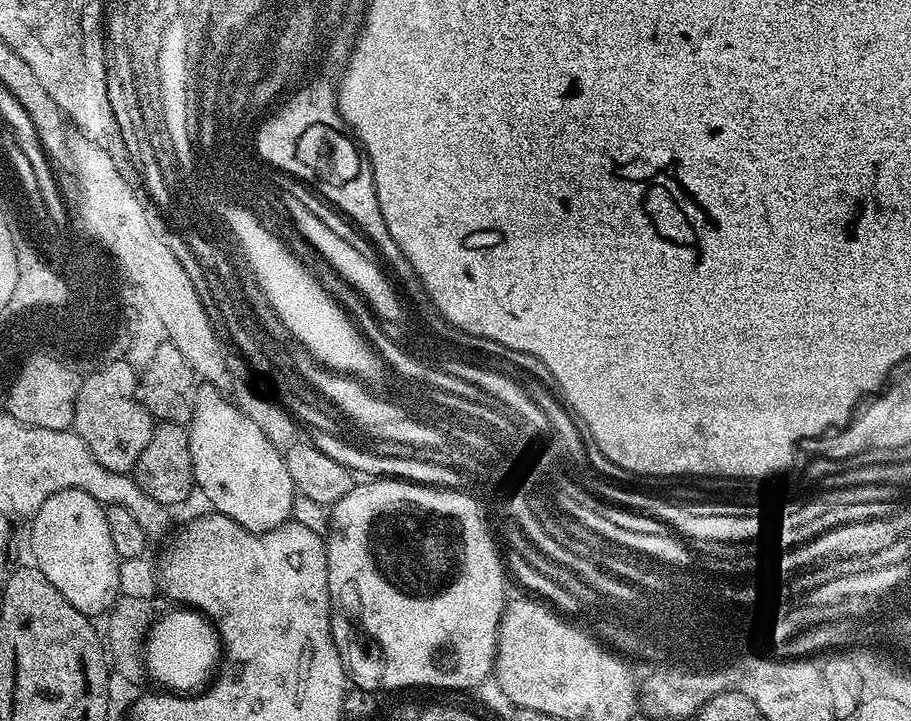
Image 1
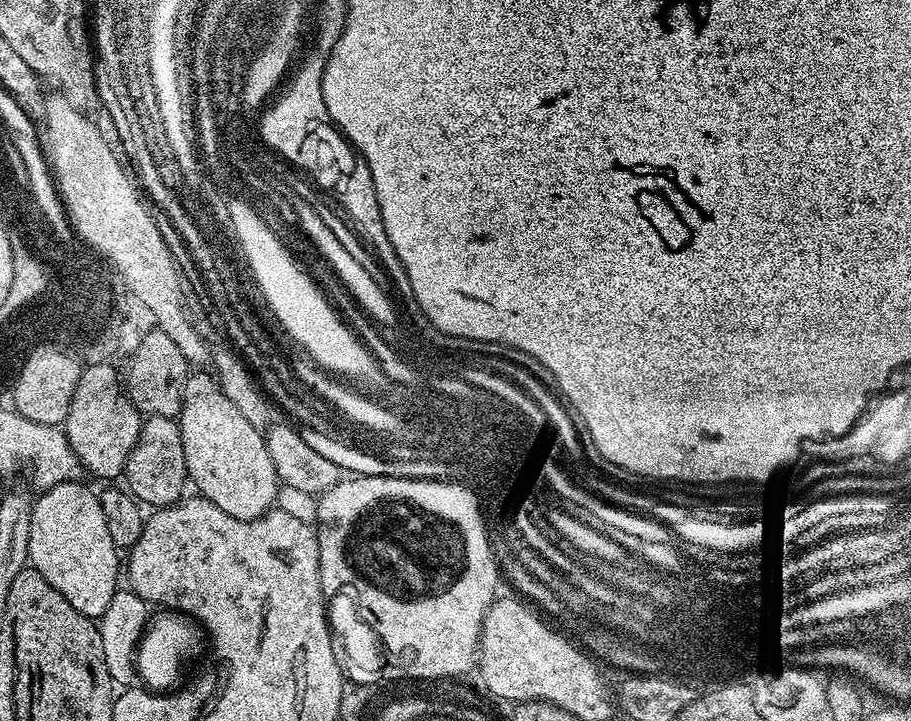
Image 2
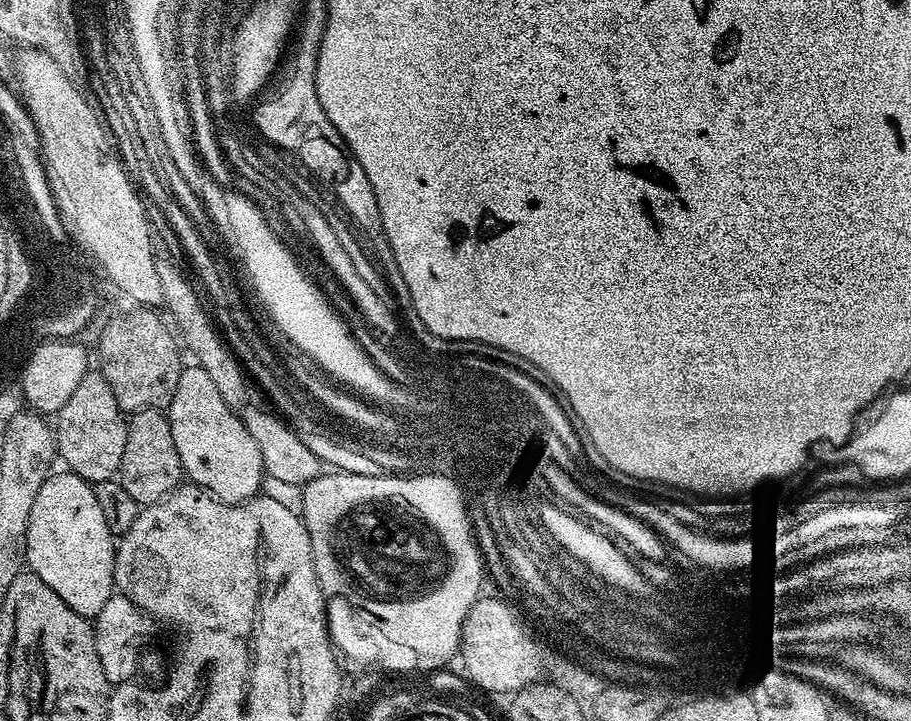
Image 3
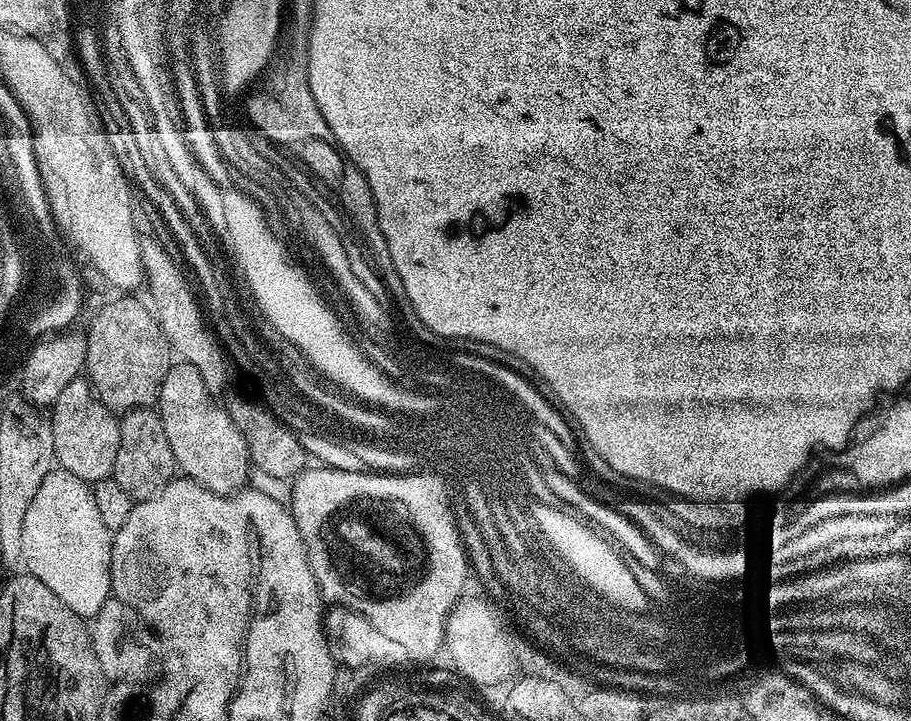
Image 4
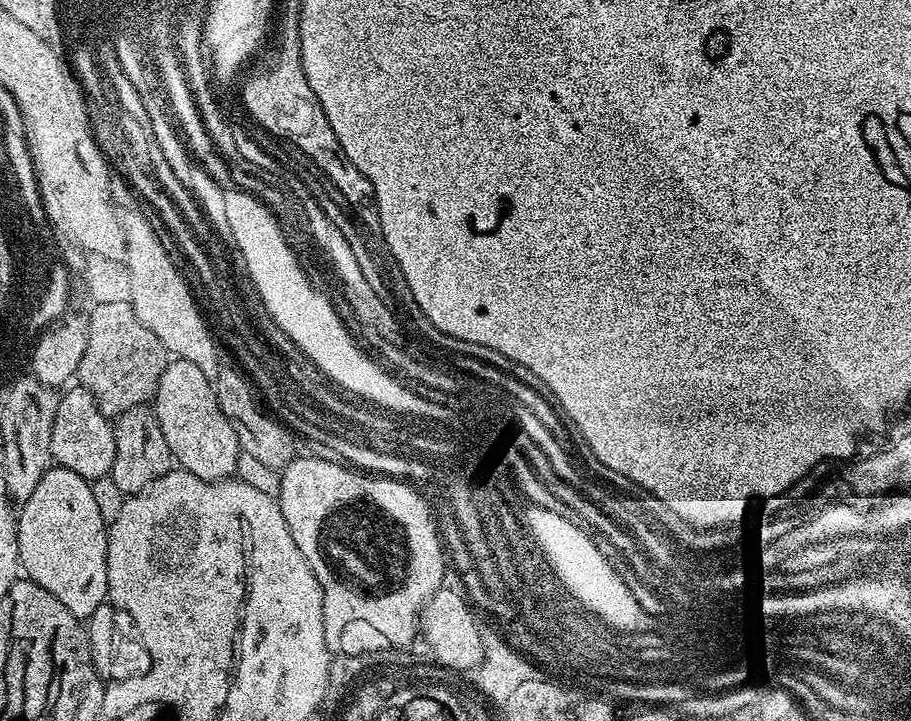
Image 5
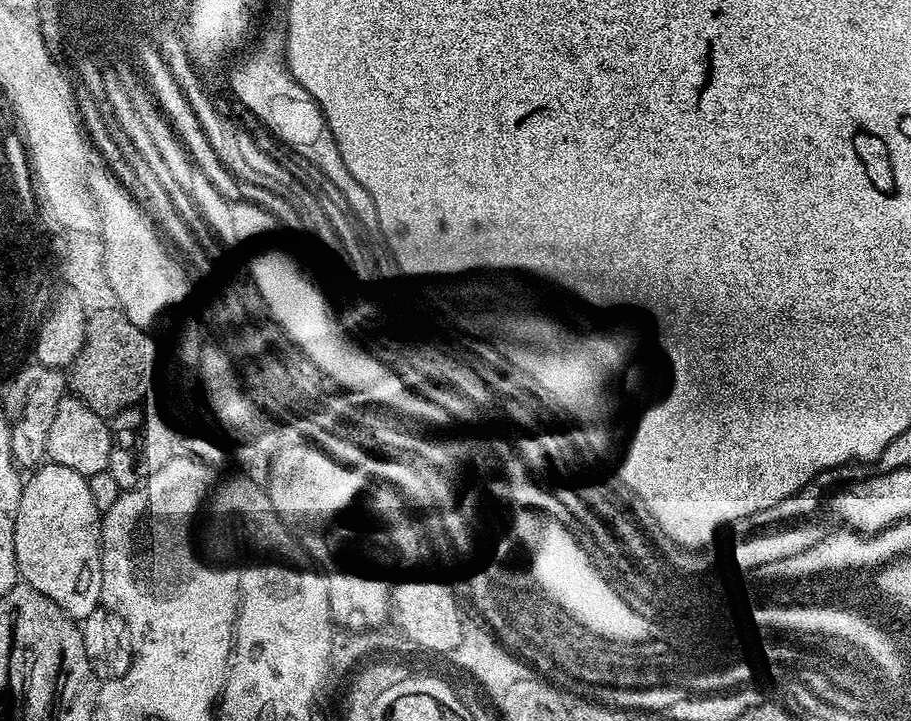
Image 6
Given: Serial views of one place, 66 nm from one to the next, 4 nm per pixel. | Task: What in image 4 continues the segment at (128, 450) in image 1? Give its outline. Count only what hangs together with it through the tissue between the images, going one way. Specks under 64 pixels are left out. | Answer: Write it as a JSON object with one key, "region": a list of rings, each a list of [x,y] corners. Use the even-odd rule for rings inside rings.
{"region":[[[87,379],[72,380],[70,386],[58,394],[50,406],[50,423],[54,434],[56,464],[59,467],[89,482],[111,477],[114,458],[118,458],[120,422],[112,409],[98,399]]]}

